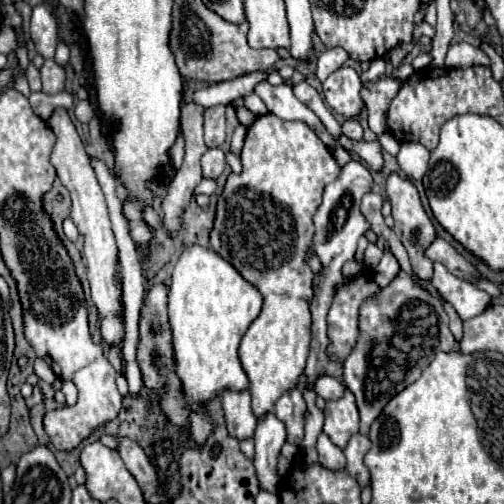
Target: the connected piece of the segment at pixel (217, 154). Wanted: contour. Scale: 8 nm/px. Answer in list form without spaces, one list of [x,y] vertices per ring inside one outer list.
[[[208,149],[202,157],[202,173],[206,179],[216,179],[222,171],[224,171],[226,159],[224,159],[224,151],[220,149]]]

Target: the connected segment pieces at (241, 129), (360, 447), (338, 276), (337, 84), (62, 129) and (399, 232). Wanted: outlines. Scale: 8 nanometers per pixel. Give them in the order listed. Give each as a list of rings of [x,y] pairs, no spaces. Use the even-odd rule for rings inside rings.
[[[240,124],[236,127],[233,133],[230,151],[232,151],[235,155],[240,156],[246,132],[247,128]]]
[[[356,433],[350,437],[346,449],[344,449],[344,455],[346,455],[346,471],[360,483],[360,487],[368,485],[370,483],[370,473],[364,465],[364,455],[368,453],[370,449],[370,439]]]
[[[350,161],[342,167],[342,175],[332,181],[330,185],[326,185],[324,189],[324,201],[318,207],[316,215],[314,215],[314,225],[316,225],[316,235],[314,235],[314,253],[320,257],[324,271],[322,275],[314,277],[314,297],[310,303],[312,309],[312,341],[310,341],[310,355],[308,355],[308,363],[306,363],[306,375],[308,375],[308,383],[312,385],[314,379],[318,375],[332,375],[332,377],[342,377],[342,367],[338,363],[332,363],[326,357],[326,345],[328,335],[326,335],[326,313],[330,309],[332,303],[332,295],[334,295],[334,285],[342,285],[342,265],[346,261],[354,259],[356,253],[356,245],[358,239],[370,229],[368,219],[364,217],[360,203],[362,197],[372,189],[372,173],[370,169],[362,163],[362,161]]]
[[[342,65],[324,81],[324,99],[332,109],[346,117],[358,115],[362,109],[360,75],[352,67]]]
[[[56,107],[52,117],[48,119],[50,129],[56,135],[56,145],[52,149],[52,165],[56,169],[58,179],[62,181],[62,185],[70,191],[72,197],[72,221],[78,225],[82,237],[84,237],[84,257],[88,263],[88,281],[90,281],[90,289],[92,289],[92,301],[98,307],[98,313],[102,317],[102,339],[108,341],[110,345],[118,343],[122,347],[122,339],[124,339],[124,325],[116,319],[116,313],[120,311],[120,289],[114,283],[114,273],[116,273],[116,261],[118,261],[118,247],[114,241],[114,233],[110,227],[110,219],[108,219],[108,209],[106,209],[106,199],[104,193],[98,185],[98,179],[92,171],[90,165],[90,157],[84,149],[82,139],[78,137],[78,131],[68,115],[66,109]]]
[[[390,173],[388,179],[386,179],[386,193],[388,193],[390,205],[392,205],[392,217],[396,221],[394,223],[394,233],[402,241],[402,245],[406,247],[414,273],[420,279],[430,279],[432,277],[432,261],[428,257],[424,257],[424,249],[432,243],[432,239],[436,237],[436,231],[434,231],[434,225],[432,225],[430,217],[426,215],[426,211],[422,207],[422,201],[420,201],[420,195],[418,195],[414,183],[406,177],[400,177],[398,173]]]

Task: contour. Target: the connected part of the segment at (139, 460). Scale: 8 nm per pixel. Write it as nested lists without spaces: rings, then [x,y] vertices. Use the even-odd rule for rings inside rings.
[[[116,437],[116,443],[118,443],[116,451],[120,453],[120,457],[126,463],[128,471],[136,477],[136,481],[138,481],[140,489],[144,491],[146,499],[150,503],[160,503],[162,499],[156,493],[156,475],[154,475],[156,471],[154,471],[152,463],[148,461],[144,449],[136,441],[132,441],[128,437]]]

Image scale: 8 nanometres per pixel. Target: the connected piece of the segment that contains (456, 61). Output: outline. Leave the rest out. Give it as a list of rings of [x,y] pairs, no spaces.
[[[454,43],[446,53],[446,67],[468,67],[468,65],[490,65],[490,59],[482,49],[472,47],[468,43]]]

